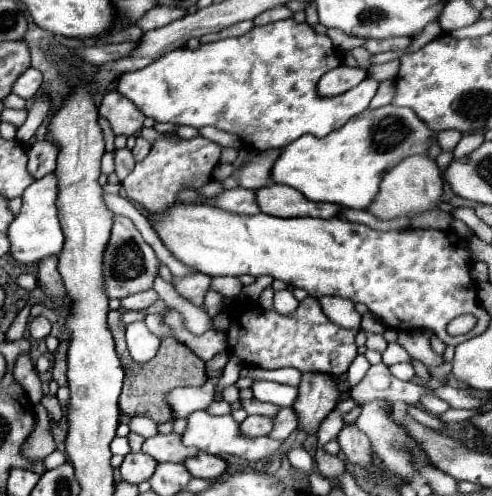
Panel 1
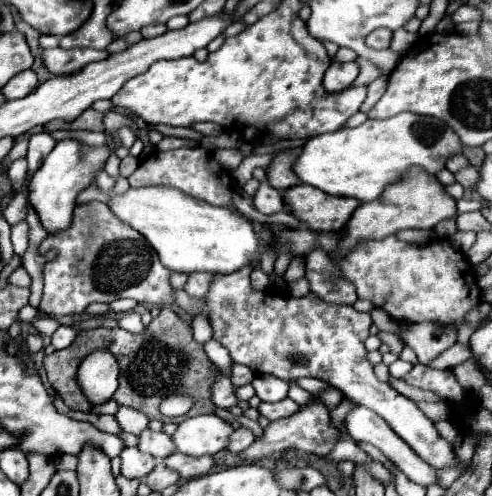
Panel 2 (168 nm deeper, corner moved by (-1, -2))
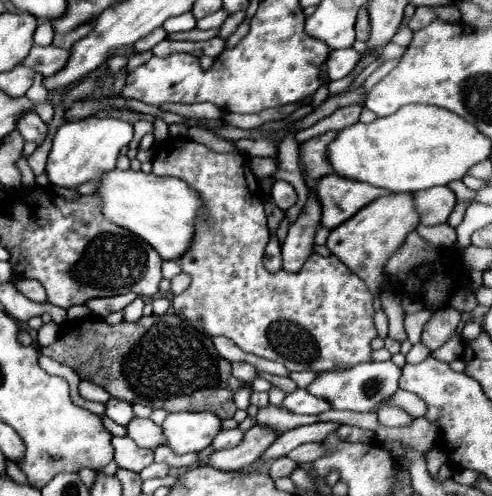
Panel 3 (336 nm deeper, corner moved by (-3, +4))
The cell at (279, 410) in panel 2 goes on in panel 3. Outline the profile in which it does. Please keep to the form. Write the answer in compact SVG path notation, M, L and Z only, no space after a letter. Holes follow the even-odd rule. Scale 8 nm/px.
M296 389L294 393L288 393L282 401L282 409L298 415L318 415L322 411L328 411L330 405L324 399L312 397L306 389Z

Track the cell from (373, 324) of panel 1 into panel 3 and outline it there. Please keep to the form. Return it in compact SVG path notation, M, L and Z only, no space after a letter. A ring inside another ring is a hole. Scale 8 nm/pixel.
M444 307L432 313L422 333L422 343L430 349L430 353L440 349L456 333L460 319L462 315L454 307Z

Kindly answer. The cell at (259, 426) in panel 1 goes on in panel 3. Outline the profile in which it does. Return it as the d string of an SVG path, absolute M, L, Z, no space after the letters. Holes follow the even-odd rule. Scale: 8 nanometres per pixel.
M222 429L216 435L216 441L212 441L214 449L228 449L228 447L236 447L240 445L240 441L244 439L244 431L242 429Z

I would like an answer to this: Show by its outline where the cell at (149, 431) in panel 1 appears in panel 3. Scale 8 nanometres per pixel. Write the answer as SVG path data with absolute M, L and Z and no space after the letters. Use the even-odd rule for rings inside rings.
M110 399L106 403L106 415L120 425L128 425L136 417L132 411L132 405L128 401L120 401L120 399Z

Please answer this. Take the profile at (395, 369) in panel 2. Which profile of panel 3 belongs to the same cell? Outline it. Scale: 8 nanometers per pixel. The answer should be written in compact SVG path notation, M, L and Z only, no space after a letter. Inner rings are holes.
M416 343L416 345L410 349L410 353L406 355L406 363L420 363L420 361L424 361L428 355L430 355L428 349L424 349L422 343Z

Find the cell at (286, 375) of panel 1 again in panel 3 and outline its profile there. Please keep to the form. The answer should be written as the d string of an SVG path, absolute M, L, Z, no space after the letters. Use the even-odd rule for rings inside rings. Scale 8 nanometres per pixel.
M372 361L372 363L356 365L356 369L348 369L348 371L320 373L318 379L306 387L306 391L318 399L326 399L334 409L368 413L378 405L378 401L382 401L384 397L392 395L398 389L398 379L400 379L400 367L396 367L392 361L382 361L382 363Z

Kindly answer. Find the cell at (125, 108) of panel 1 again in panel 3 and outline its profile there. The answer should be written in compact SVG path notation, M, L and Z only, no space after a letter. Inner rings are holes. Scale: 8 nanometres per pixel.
M138 121L138 123L134 123L134 139L130 141L130 149L136 149L138 147L138 143L140 143L140 139L146 135L146 133L152 133L152 123L150 121Z

